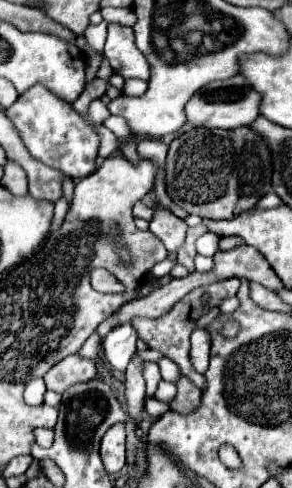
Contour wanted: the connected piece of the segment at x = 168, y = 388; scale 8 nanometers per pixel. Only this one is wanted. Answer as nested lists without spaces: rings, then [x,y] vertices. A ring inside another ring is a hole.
[[[162,380],[162,382],[158,384],[158,390],[156,390],[154,396],[160,398],[160,400],[164,400],[164,402],[170,402],[170,400],[176,396],[176,386],[174,386],[172,382]]]

